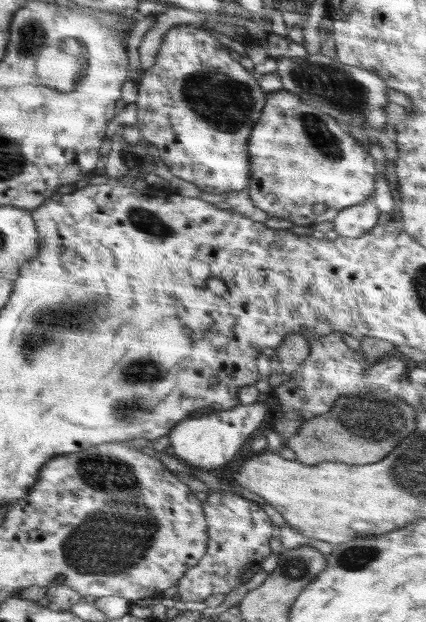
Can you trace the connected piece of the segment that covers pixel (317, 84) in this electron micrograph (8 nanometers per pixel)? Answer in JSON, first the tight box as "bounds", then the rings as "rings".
{"bounds":[276,52,389,135],"rings":[[[321,52],[307,54],[305,57],[279,56],[276,59],[276,73],[281,77],[283,90],[290,91],[298,95],[302,103],[307,103],[310,107],[319,109],[323,113],[331,115],[345,133],[353,135],[363,129],[367,131],[377,131],[381,133],[387,125],[387,115],[385,106],[389,103],[387,90],[389,86],[385,80],[373,72],[361,69],[361,67],[351,67],[343,65],[337,58],[329,58]]]}

